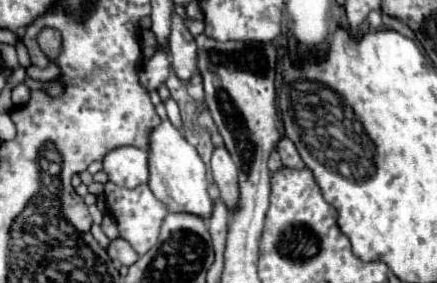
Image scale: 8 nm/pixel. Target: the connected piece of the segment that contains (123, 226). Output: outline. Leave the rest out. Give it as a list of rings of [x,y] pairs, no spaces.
[[[105,182],[103,194],[107,198],[107,210],[111,212],[111,216],[119,226],[119,236],[125,238],[139,256],[149,252],[157,242],[159,226],[167,214],[167,206],[149,190],[147,184],[139,184],[137,188],[121,188],[115,186],[113,182]]]

